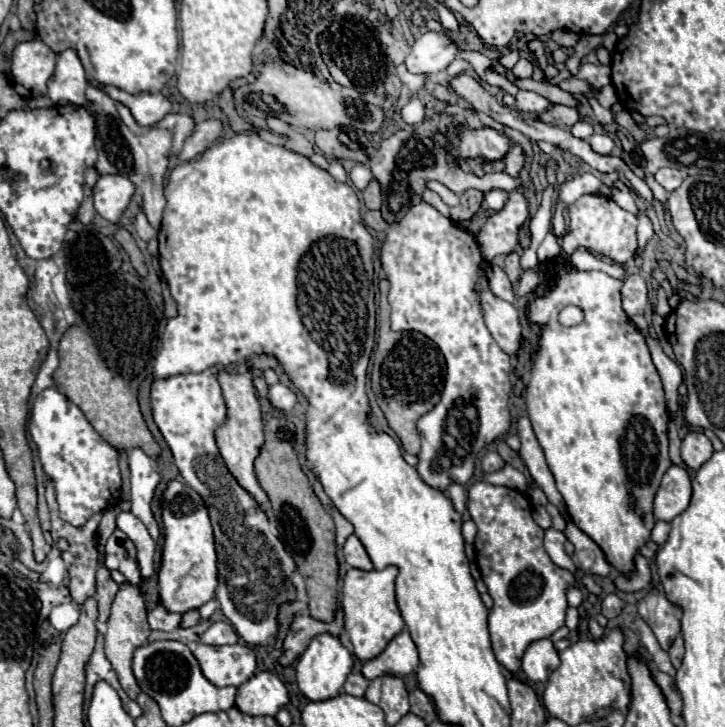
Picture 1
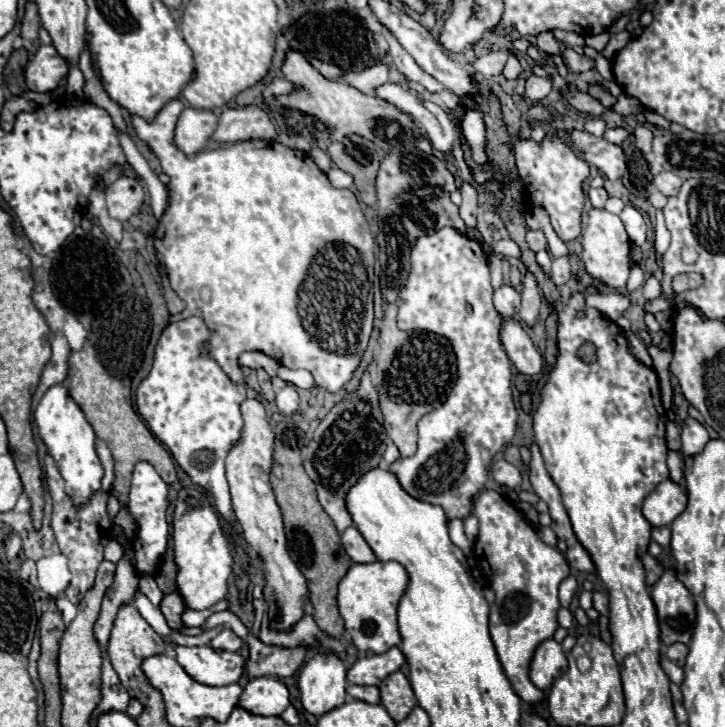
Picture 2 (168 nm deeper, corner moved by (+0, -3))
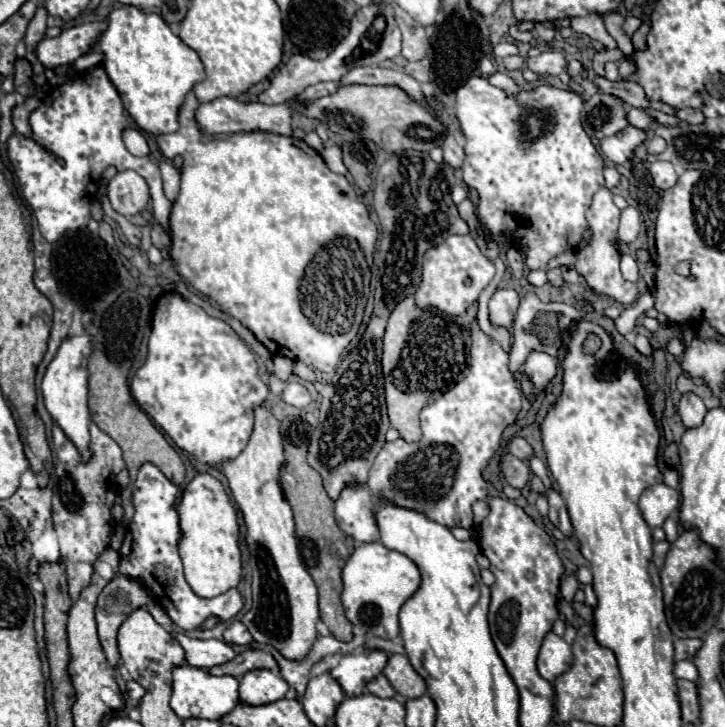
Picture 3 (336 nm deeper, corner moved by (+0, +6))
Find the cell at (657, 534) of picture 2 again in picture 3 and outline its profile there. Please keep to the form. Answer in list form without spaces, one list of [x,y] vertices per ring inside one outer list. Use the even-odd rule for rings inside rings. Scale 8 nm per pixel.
[[[672,516],[672,518],[668,518],[666,522],[664,522],[664,532],[666,532],[666,540],[668,542],[674,542],[676,538],[678,538],[678,534],[680,534],[680,528],[678,528],[678,520]]]

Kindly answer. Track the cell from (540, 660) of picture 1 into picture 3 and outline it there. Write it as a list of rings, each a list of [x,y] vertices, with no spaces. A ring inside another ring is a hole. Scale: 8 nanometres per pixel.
[[[548,632],[540,654],[538,654],[538,672],[548,682],[554,682],[556,676],[564,674],[572,666],[572,648],[564,642],[562,636]]]

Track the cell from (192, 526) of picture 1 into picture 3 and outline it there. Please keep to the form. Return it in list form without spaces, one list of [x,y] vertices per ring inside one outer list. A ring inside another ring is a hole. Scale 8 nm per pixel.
[[[208,472],[196,474],[194,480],[184,488],[180,506],[180,556],[184,562],[184,574],[190,588],[202,598],[214,598],[234,586],[242,578],[242,560],[240,560],[240,530],[236,520],[236,510],[230,498],[224,492],[224,486],[218,478]]]

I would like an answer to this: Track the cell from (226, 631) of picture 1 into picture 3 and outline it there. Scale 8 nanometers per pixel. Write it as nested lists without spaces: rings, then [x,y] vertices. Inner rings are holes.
[[[232,622],[226,632],[224,632],[224,640],[228,644],[238,644],[238,646],[248,646],[252,644],[252,636],[248,632],[248,628],[242,622]]]

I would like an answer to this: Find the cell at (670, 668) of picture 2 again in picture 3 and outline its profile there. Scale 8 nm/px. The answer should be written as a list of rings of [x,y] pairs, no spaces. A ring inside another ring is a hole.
[[[676,662],[674,666],[674,674],[676,678],[686,678],[686,680],[698,680],[698,668],[694,666],[694,662]]]

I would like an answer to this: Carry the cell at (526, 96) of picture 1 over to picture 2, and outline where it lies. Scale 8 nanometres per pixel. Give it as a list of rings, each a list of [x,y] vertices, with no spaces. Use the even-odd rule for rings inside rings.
[[[530,75],[526,79],[526,93],[524,97],[532,103],[540,103],[548,93],[552,91],[552,79],[542,79],[542,77],[536,77],[536,75]]]

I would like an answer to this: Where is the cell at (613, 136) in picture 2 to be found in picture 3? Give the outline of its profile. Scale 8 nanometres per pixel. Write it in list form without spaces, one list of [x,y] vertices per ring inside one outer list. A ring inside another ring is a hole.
[[[630,108],[628,110],[628,120],[630,120],[630,124],[632,126],[636,126],[636,128],[650,128],[656,120],[646,112],[646,110],[642,110],[642,108]]]

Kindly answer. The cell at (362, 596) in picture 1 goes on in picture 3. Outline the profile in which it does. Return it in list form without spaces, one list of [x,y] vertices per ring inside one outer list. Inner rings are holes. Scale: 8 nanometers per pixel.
[[[368,542],[356,546],[342,570],[342,580],[342,604],[346,608],[348,620],[374,636],[396,638],[400,634],[398,612],[402,604],[420,588],[422,578],[418,566],[408,556],[388,550],[380,542]]]

